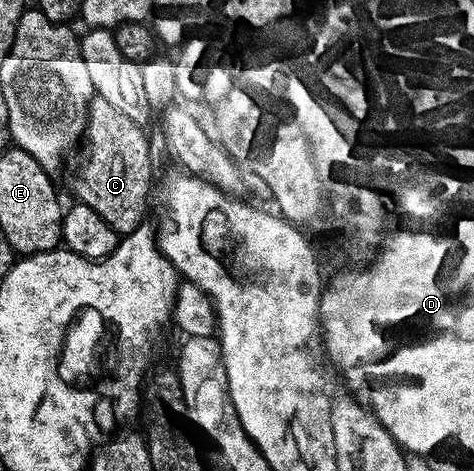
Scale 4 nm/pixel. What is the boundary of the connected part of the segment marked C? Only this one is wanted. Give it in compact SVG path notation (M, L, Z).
M95 96L90 103L90 111L86 115L85 140L90 140L90 154L86 162L78 169L78 197L83 205L92 207L108 227L112 227L119 235L136 231L146 220L146 204L150 201L150 176L154 169L150 166L150 141L146 138L147 130L141 125L132 123L128 115L123 115L117 107L112 107L108 99Z

